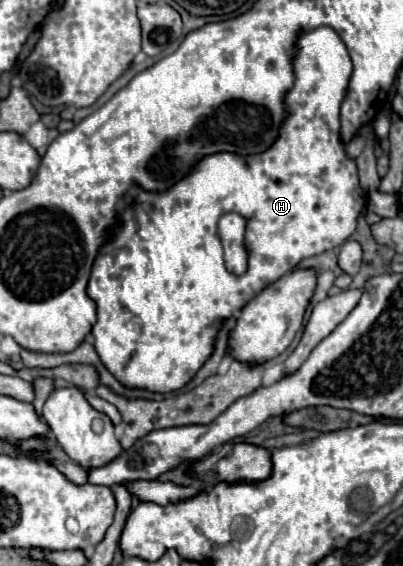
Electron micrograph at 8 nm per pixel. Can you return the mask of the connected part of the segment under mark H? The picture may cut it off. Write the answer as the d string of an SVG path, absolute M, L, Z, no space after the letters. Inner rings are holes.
M327 26L305 32L299 38L297 48L299 48L299 52L293 60L295 86L287 94L287 120L283 122L281 138L263 156L245 156L243 160L239 160L239 156L227 156L227 154L207 156L207 160L201 160L199 168L195 168L195 172L191 172L191 176L187 176L187 180L181 180L179 184L175 184L175 188L171 188L171 192L161 192L161 194L139 192L135 206L127 208L121 214L121 224L119 224L119 228L115 228L111 242L107 242L99 250L95 264L93 264L91 278L89 278L89 286L87 286L87 294L97 302L97 322L93 326L93 344L95 344L95 350L101 358L101 362L109 368L109 372L123 386L145 388L145 390L161 392L161 394L163 392L175 392L175 390L183 388L195 376L195 372L205 364L205 360L211 356L213 340L215 340L217 330L221 328L223 320L227 320L237 310L241 310L267 284L271 284L277 278L281 278L283 274L291 272L303 258L321 254L321 252L331 250L335 246L341 246L355 232L357 218L359 218L359 214L365 206L365 198L363 198L363 190L359 186L357 166L355 166L353 160L349 160L345 156L345 144L339 140L339 104L343 102L345 88L349 84L349 76L351 76L351 68L353 68L351 58L347 54L343 40L337 36L337 32L333 28L327 28ZM225 212L239 212L241 216L251 216L251 228L247 228L247 250L251 252L251 264L249 264L249 270L243 276L231 276L231 272L225 270L223 248L219 244L219 238L215 236L215 224L217 224L219 216L223 216Z

